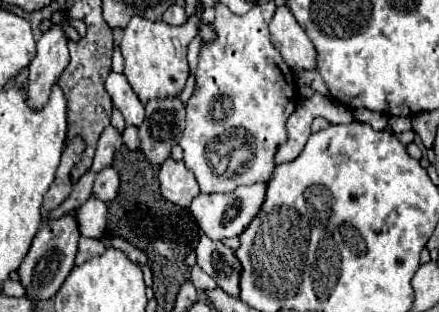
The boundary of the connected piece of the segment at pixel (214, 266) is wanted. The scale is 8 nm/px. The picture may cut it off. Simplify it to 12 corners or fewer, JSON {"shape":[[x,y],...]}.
{"shape":[[209,236],[195,248],[197,264],[229,296],[239,296],[235,250]]}

